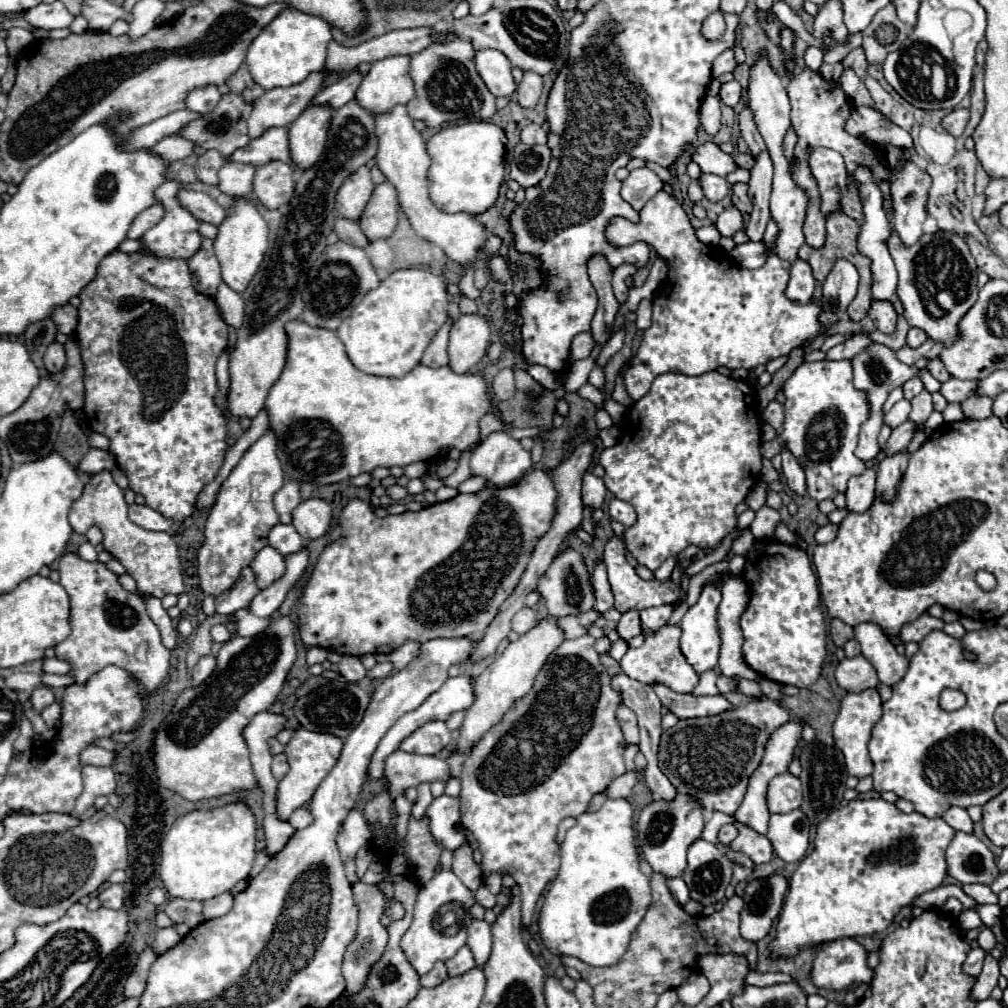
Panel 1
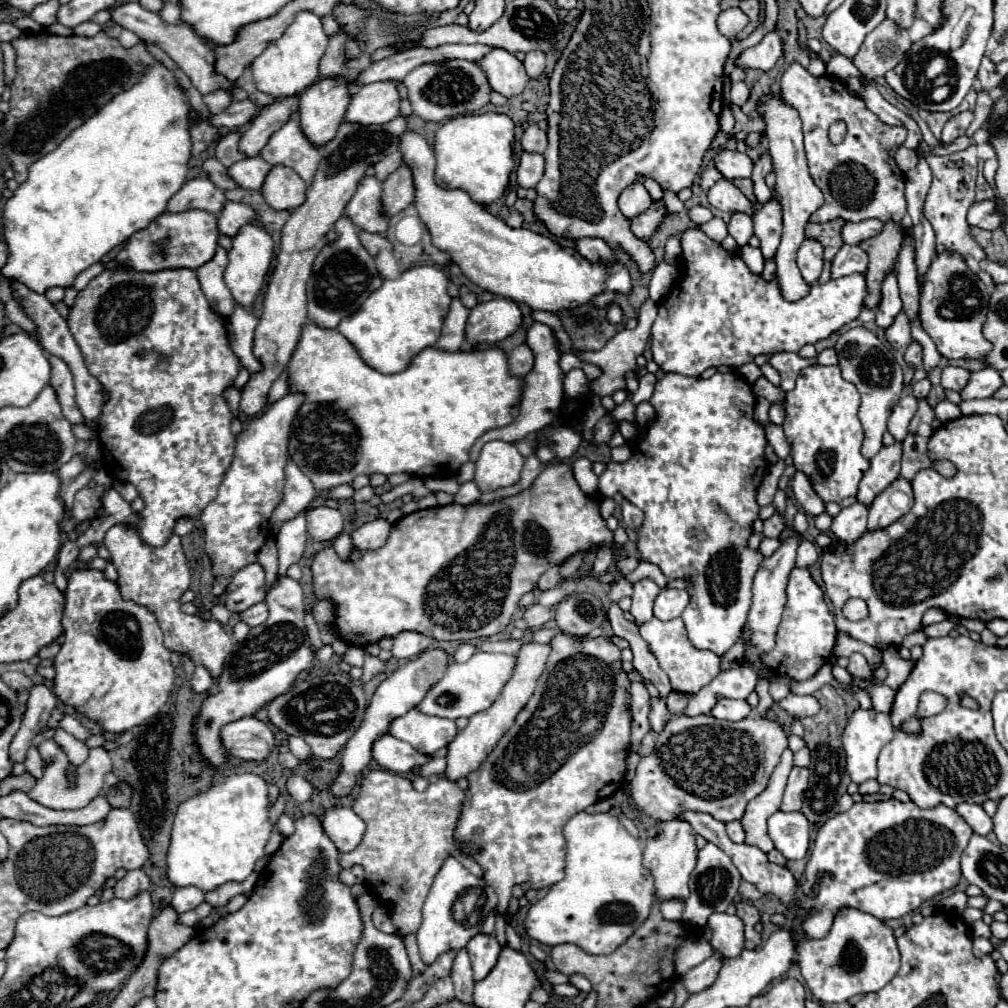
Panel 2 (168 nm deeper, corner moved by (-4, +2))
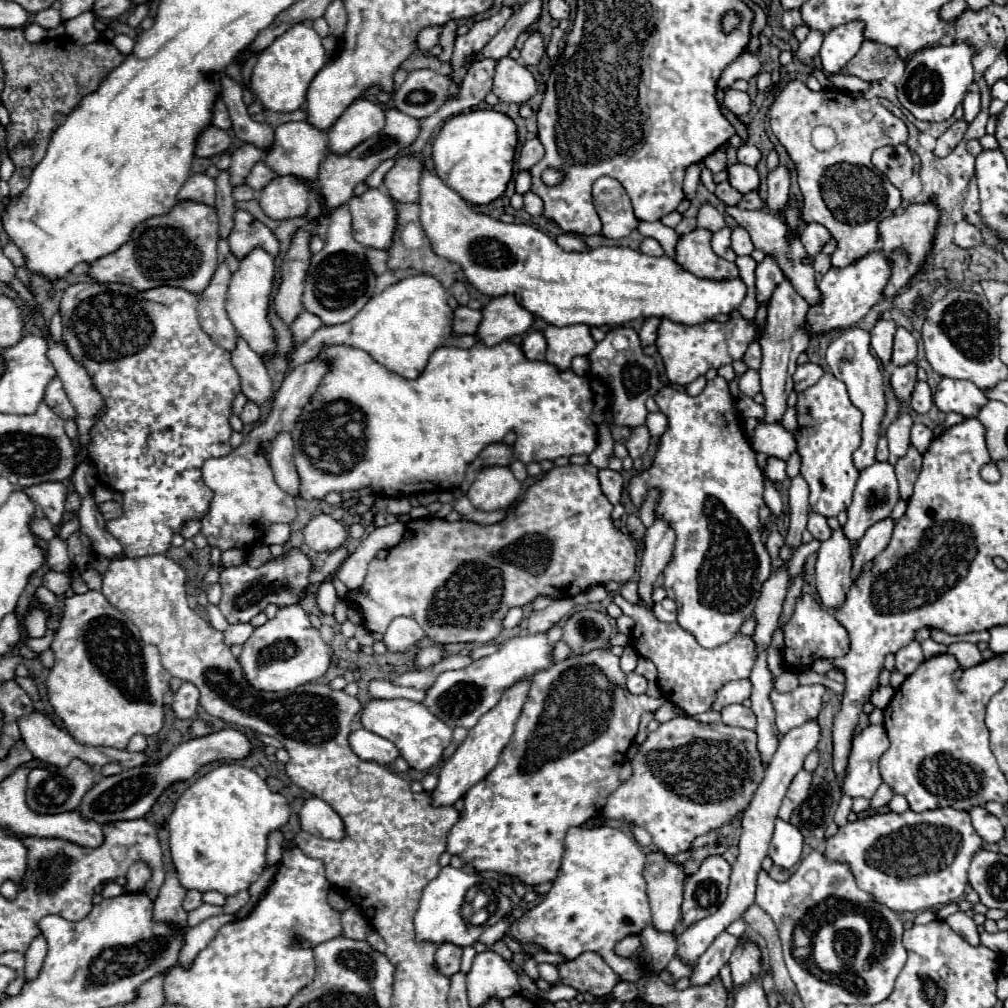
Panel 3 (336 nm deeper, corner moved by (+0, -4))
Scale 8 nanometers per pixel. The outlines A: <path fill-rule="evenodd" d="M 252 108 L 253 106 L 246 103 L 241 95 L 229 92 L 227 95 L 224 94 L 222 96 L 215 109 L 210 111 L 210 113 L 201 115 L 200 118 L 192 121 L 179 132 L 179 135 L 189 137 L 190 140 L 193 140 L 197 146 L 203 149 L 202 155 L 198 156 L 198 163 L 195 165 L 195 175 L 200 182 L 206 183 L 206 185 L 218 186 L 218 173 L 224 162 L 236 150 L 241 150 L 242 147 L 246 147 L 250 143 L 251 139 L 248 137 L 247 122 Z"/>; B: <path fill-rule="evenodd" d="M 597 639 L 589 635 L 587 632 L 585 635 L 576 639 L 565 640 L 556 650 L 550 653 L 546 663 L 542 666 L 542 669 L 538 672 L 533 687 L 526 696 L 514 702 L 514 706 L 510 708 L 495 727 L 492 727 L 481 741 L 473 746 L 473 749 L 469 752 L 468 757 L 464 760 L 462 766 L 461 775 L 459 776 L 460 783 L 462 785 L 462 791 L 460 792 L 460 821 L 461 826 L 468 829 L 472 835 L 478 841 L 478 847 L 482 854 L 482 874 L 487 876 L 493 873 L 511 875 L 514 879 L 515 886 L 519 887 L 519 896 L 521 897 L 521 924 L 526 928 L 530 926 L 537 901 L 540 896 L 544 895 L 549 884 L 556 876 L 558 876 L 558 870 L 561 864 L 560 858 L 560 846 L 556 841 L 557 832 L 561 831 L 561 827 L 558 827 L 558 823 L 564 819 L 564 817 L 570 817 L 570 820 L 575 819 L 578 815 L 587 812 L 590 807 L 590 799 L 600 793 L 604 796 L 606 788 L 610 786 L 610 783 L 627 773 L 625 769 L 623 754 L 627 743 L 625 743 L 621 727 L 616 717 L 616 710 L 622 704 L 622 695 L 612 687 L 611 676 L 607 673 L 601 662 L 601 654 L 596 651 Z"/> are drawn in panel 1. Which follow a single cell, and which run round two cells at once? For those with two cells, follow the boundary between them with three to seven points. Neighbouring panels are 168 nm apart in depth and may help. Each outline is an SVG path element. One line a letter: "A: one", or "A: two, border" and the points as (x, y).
A: two, border (203, 151), (205, 149), (215, 149), (226, 158)
B: one

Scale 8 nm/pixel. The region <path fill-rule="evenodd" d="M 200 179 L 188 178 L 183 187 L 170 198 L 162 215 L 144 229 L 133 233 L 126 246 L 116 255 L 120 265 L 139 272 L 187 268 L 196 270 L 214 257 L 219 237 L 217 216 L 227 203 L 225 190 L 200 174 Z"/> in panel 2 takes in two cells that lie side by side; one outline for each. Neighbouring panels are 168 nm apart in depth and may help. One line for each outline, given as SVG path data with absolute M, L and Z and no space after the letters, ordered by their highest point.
M200 174L200 179L188 178L183 187L166 204L166 213L181 213L187 210L202 210L219 215L227 203L225 190Z
M202 210L181 213L162 213L144 229L133 233L126 246L116 255L120 265L139 272L157 272L162 269L187 268L196 270L214 257L219 237L217 215Z

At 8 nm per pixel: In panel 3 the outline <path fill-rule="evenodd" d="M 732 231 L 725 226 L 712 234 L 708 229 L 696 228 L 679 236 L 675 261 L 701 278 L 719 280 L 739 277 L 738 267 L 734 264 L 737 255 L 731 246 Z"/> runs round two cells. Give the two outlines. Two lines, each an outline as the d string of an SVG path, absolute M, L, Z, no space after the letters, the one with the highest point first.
M722 227L720 231L716 231L713 233L711 240L711 247L714 250L714 253L718 255L718 257L722 257L722 259L726 259L726 261L734 262L736 260L736 253L734 253L731 246L731 235L733 229L730 227Z
M696 228L679 236L675 261L694 275L706 279L735 279L739 277L734 262L718 257L711 247L713 234L708 229Z

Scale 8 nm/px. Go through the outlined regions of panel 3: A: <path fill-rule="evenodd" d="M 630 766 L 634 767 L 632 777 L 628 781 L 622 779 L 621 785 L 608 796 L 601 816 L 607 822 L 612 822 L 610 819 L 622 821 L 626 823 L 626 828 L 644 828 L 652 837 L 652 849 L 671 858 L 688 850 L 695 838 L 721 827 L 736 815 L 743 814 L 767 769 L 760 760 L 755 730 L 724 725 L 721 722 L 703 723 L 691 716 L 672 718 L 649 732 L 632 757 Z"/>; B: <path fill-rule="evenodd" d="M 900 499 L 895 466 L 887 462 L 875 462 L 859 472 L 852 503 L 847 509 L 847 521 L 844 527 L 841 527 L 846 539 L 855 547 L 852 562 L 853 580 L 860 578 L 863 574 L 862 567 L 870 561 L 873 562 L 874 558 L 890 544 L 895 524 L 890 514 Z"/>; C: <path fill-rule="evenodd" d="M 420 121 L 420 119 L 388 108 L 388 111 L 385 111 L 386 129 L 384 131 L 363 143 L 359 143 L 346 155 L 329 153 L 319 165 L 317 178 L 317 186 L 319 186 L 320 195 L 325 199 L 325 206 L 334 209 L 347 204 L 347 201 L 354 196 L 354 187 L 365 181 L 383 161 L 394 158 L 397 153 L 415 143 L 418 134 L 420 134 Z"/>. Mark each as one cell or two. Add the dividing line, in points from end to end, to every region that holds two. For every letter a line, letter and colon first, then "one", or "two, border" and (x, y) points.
A: one
B: two, border (890, 517), (878, 520), (858, 541), (856, 548)
C: one

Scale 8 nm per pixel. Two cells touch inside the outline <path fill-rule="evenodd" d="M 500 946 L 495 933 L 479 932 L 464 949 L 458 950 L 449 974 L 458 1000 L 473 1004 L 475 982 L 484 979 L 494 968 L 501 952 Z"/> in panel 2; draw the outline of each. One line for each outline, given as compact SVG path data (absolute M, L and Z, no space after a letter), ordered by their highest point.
M479 932L466 944L466 952L471 960L474 982L484 979L494 968L501 952L495 933L487 935Z
M466 948L459 949L456 953L449 977L452 978L456 998L463 1003L473 1004L475 982Z

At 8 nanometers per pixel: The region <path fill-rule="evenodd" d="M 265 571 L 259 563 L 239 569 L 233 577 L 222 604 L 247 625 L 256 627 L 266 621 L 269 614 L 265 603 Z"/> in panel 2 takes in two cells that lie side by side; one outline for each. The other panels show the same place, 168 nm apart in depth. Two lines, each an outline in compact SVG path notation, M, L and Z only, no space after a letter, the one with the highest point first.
M252 563L239 569L233 577L227 592L222 597L222 604L235 616L264 600L265 571L259 563Z
M262 600L262 602L252 605L252 607L246 609L246 611L243 611L242 614L237 615L237 617L242 619L242 621L244 621L251 628L266 621L268 614L268 605L265 603L265 600Z

